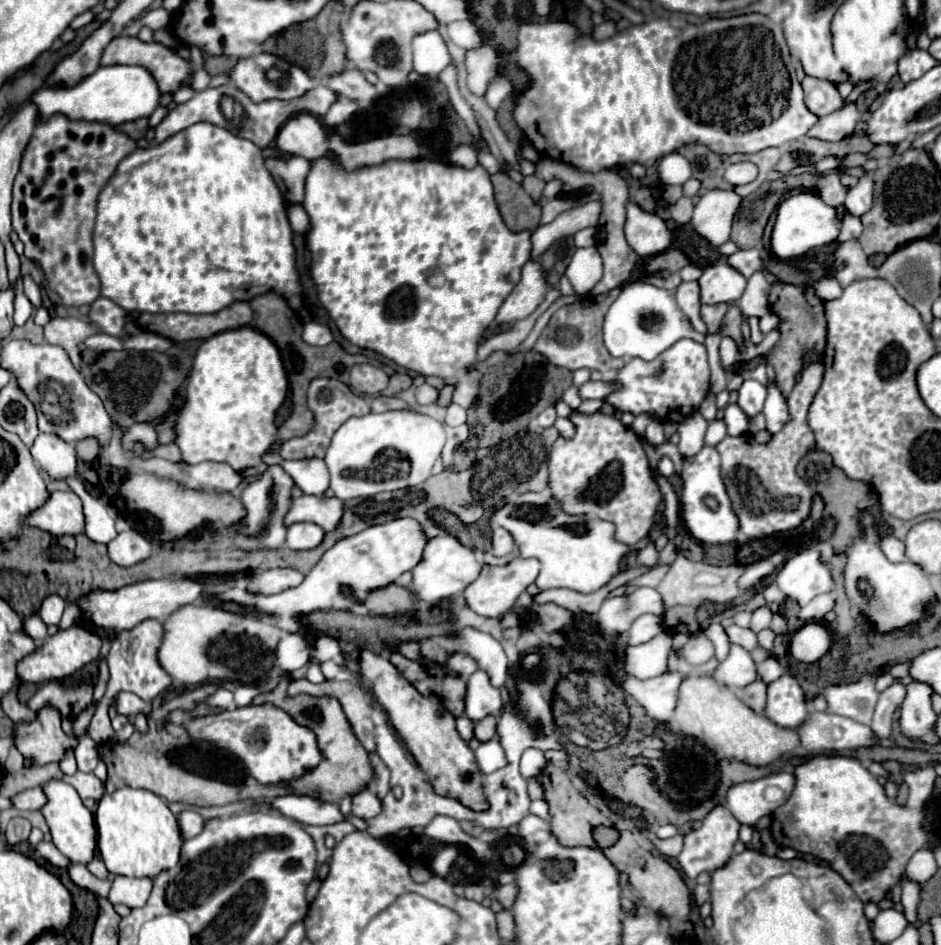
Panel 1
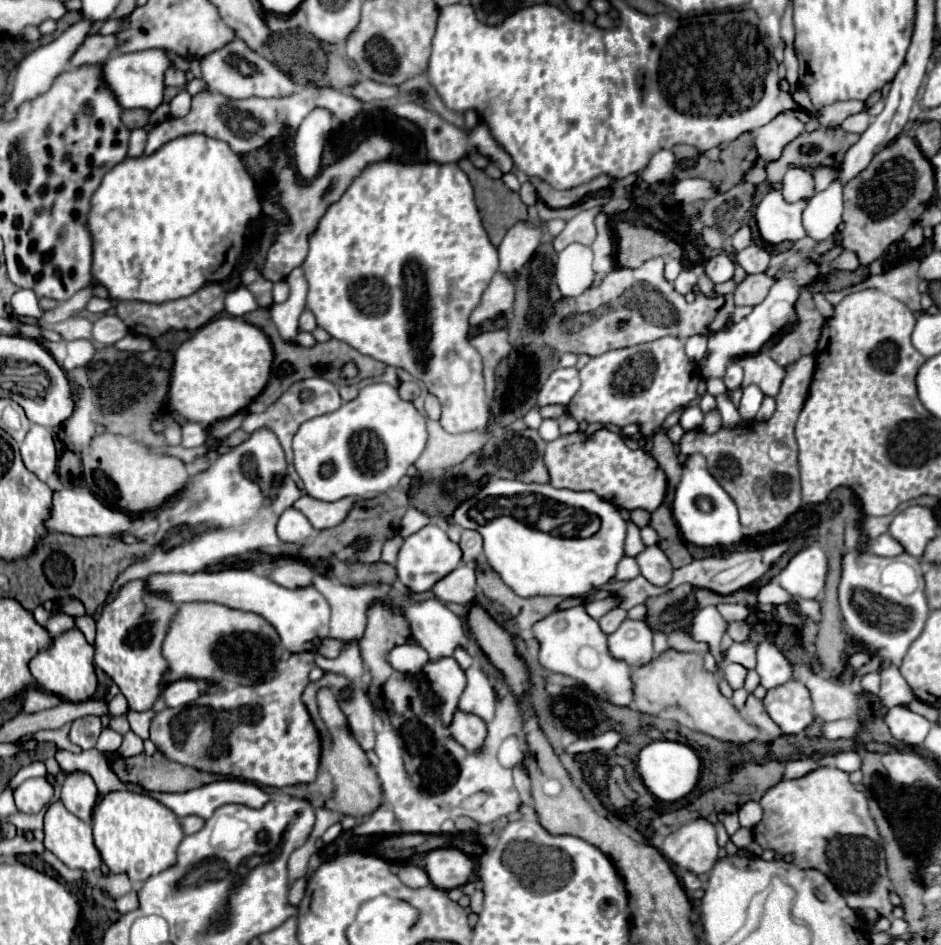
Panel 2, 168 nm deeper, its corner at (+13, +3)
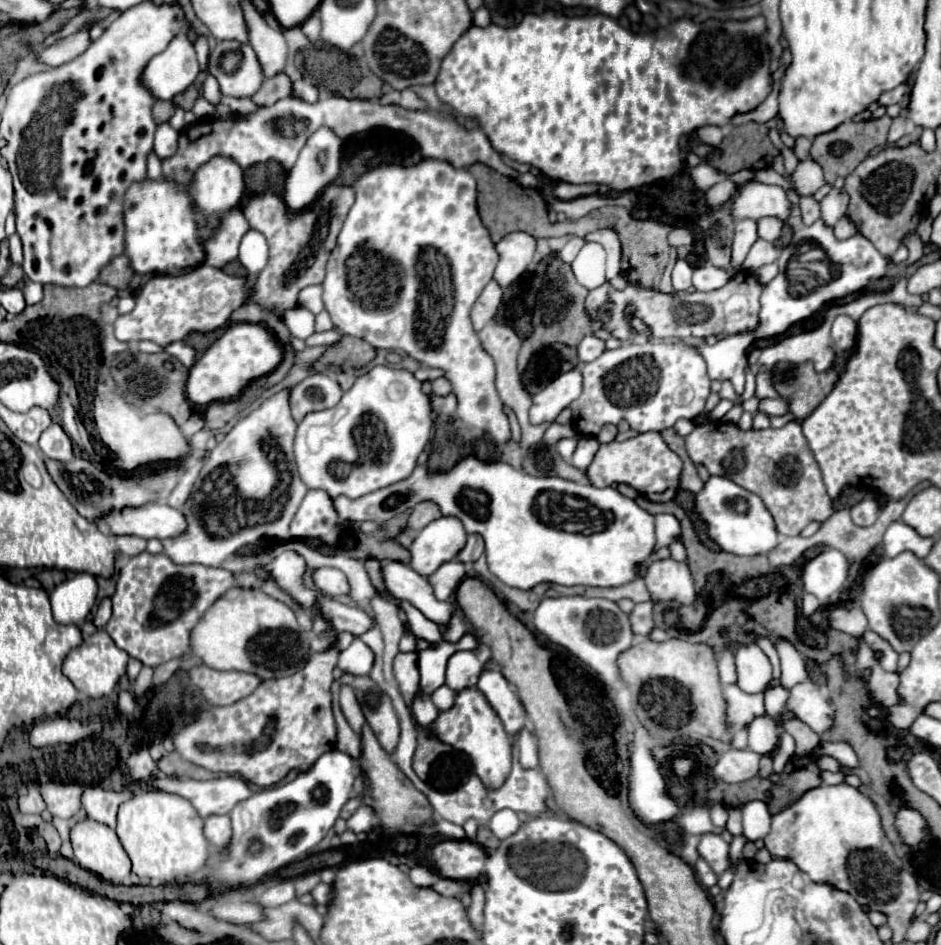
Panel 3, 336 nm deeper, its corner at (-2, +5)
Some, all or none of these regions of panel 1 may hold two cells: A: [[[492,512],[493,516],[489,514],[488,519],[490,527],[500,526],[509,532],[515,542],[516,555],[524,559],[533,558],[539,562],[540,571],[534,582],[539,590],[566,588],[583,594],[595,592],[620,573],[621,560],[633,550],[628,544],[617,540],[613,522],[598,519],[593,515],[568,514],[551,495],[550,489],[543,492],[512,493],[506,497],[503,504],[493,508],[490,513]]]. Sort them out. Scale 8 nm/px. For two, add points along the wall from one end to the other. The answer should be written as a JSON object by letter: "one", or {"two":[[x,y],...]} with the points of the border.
{"A":"one"}

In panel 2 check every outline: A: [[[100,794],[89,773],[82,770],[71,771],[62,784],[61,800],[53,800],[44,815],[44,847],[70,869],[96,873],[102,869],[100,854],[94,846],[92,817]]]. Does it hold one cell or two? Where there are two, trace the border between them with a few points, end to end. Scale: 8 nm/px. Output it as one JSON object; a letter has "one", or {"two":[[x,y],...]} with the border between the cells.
{"A":{"two":[[61,800],[81,820],[90,823]]}}

